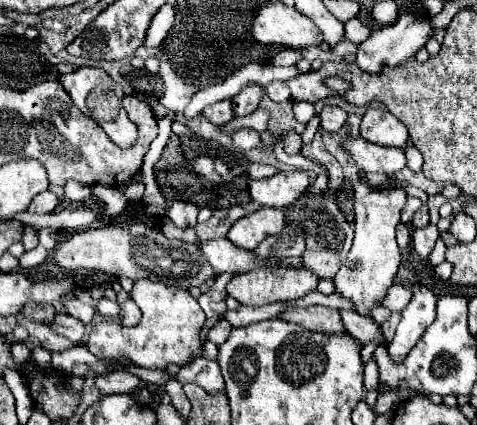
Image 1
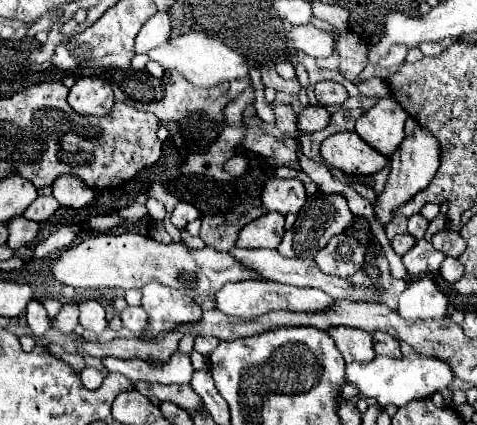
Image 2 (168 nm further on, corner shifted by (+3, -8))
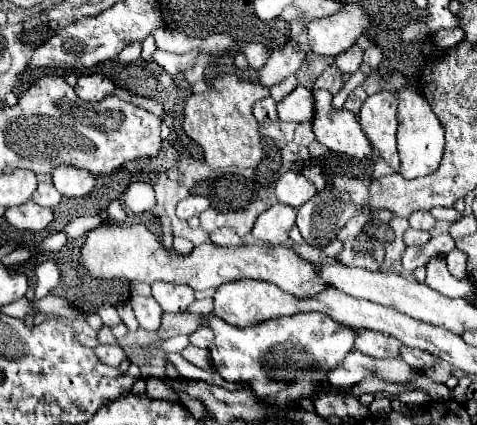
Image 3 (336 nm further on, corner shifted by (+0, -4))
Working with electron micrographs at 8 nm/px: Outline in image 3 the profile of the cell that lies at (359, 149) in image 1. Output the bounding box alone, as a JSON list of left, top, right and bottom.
[312,90,374,160]

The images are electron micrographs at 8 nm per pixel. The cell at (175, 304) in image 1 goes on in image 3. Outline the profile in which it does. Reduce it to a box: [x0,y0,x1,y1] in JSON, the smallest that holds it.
[152,282,196,314]

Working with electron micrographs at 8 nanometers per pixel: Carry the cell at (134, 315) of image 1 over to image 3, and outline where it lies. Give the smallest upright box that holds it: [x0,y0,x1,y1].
[130,296,162,332]

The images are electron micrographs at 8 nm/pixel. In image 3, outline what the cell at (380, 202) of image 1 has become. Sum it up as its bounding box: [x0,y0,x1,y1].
[382,72,444,180]

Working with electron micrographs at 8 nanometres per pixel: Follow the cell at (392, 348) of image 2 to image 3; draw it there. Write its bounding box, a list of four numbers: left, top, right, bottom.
[400,346,436,372]

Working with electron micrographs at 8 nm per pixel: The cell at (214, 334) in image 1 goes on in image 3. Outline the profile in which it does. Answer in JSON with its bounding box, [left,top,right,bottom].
[190,326,214,348]

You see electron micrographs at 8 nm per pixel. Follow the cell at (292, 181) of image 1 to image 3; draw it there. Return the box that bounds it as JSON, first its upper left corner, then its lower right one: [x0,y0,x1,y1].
[274,170,316,210]

